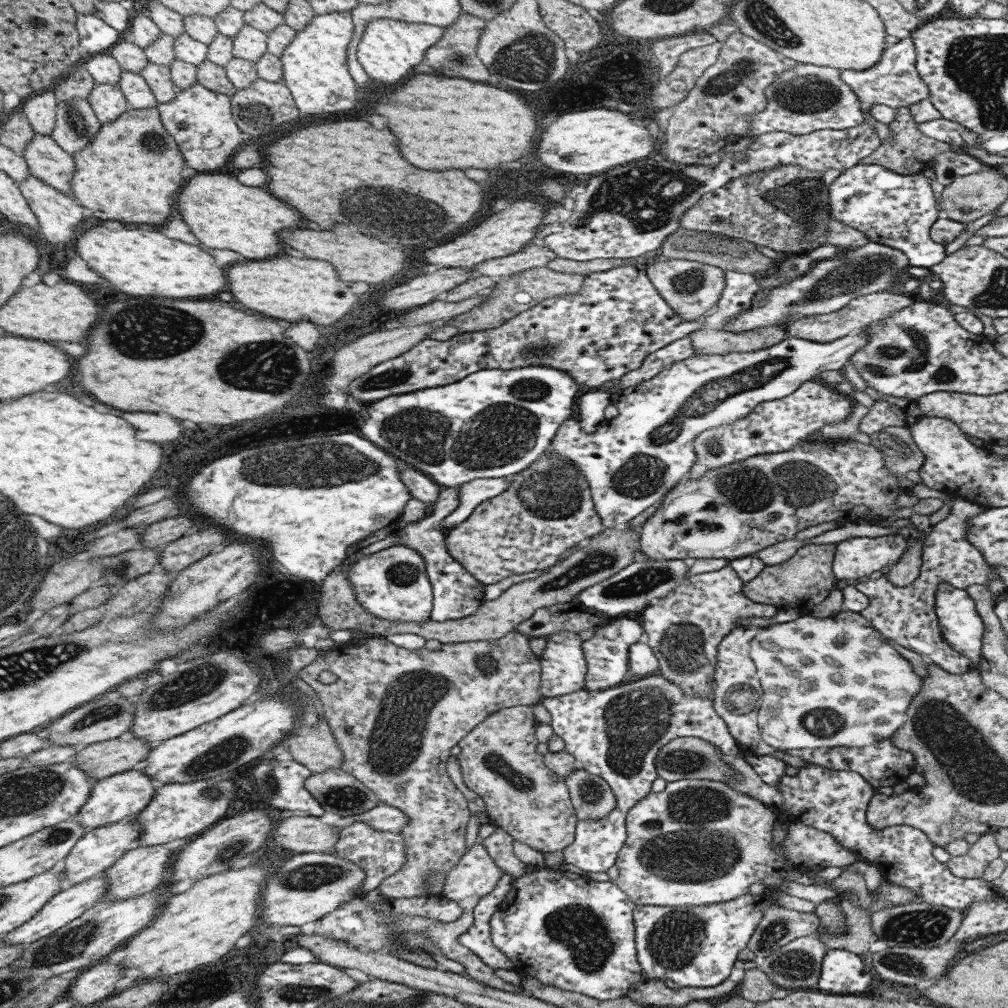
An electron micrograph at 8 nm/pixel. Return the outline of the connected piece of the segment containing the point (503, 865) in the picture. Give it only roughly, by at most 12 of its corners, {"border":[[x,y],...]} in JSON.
{"border":[[498,828],[478,841],[494,863],[513,880],[526,864],[513,854],[514,840]]}

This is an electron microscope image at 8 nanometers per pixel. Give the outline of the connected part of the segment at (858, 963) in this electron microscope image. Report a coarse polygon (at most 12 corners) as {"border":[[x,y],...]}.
{"border":[[828,949],[816,990],[859,995],[874,978],[860,955]]}

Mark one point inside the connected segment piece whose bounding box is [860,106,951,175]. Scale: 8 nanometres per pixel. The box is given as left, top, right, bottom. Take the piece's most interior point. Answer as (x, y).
(909, 152)

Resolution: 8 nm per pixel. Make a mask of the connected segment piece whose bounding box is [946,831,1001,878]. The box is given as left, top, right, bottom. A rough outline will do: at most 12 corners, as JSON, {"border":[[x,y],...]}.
{"border":[[993,831],[946,863],[959,878],[981,878],[1000,856]]}

